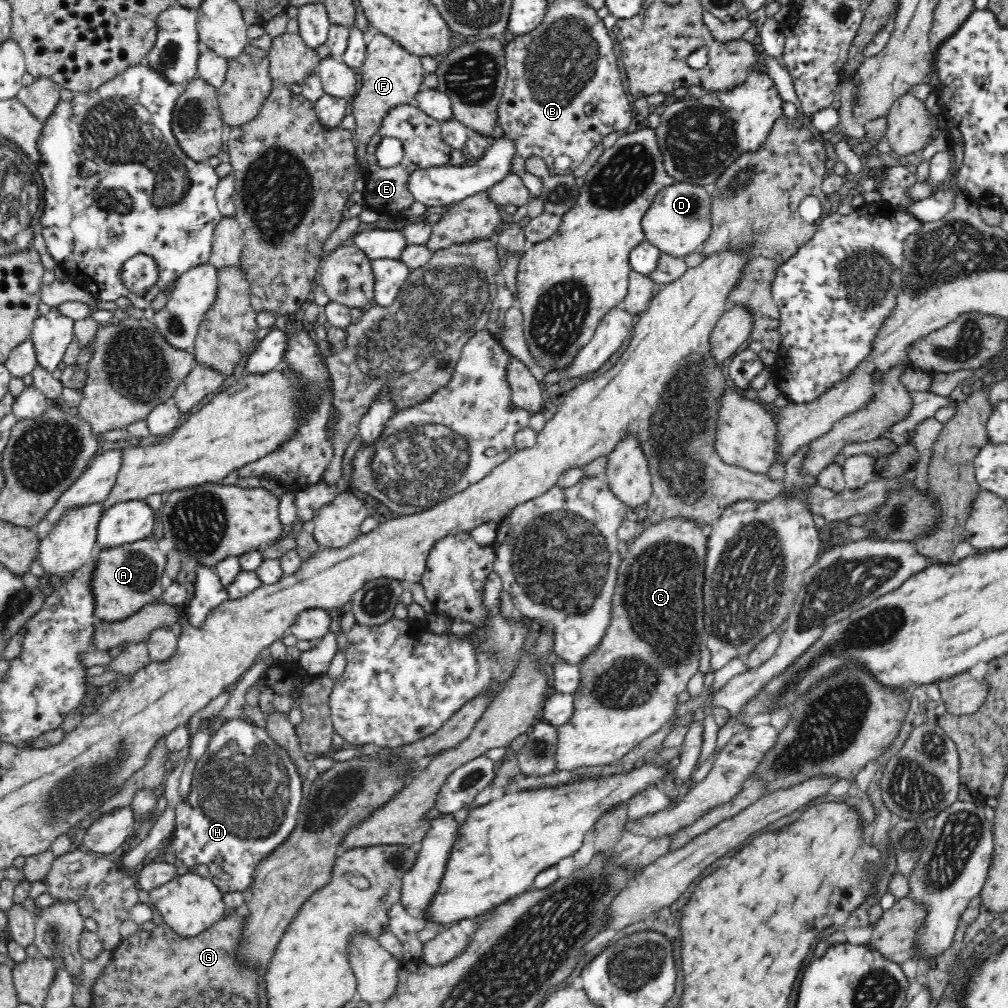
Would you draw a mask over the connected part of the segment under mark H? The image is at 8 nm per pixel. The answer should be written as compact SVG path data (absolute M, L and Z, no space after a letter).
M238 717L226 720L217 724L206 752L202 754L200 760L196 763L190 782L190 792L182 797L175 806L175 829L172 833L172 844L175 849L175 855L182 861L184 867L190 871L198 864L206 864L210 872L210 880L224 894L232 892L244 893L246 888L253 880L254 872L257 870L259 863L268 854L272 854L292 834L298 822L298 811L302 806L302 780L297 766L290 758L288 751L280 746L269 734L264 727L256 725L252 720Z

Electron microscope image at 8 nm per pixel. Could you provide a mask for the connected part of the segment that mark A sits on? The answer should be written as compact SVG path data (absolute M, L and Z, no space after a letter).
M142 539L122 546L96 551L93 561L90 589L94 595L94 616L102 621L114 622L136 614L143 606L158 602L164 586L162 574L166 568L166 555L156 540Z

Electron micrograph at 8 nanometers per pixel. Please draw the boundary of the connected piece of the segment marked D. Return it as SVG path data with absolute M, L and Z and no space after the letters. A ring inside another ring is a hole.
M675 183L658 191L654 202L641 220L644 238L672 256L685 256L700 248L710 236L710 194L704 187L689 183Z

